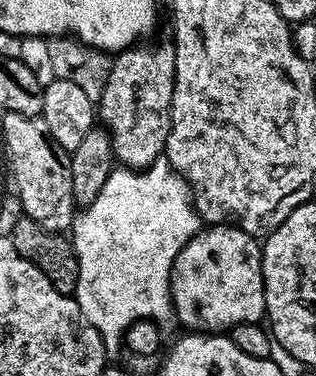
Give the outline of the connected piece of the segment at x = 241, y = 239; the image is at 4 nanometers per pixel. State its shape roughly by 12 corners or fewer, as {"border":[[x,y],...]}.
{"border":[[198,231],[175,257],[169,294],[193,333],[261,323],[258,240]]}

